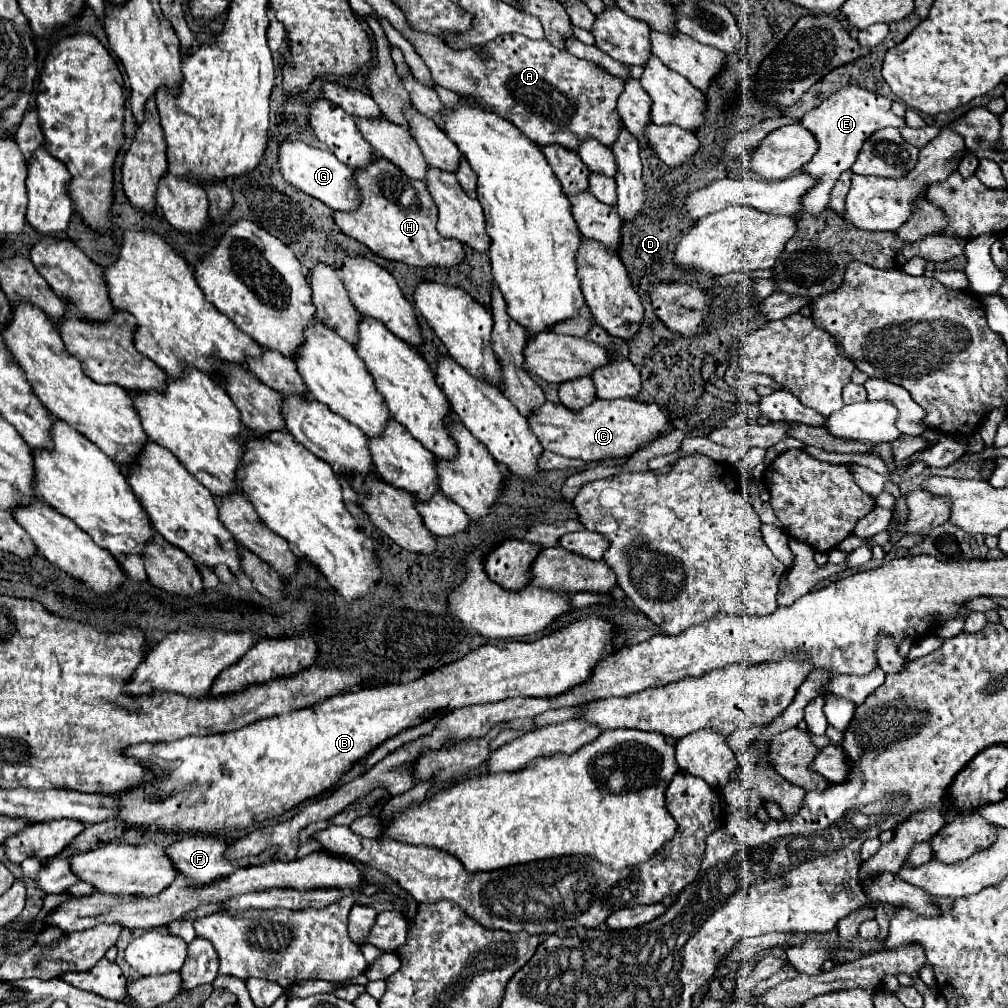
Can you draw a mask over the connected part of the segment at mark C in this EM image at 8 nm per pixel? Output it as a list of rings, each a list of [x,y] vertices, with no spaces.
[[[596,399],[582,411],[570,411],[564,405],[546,401],[544,407],[536,409],[536,413],[528,417],[528,423],[546,451],[554,451],[564,457],[578,457],[584,461],[600,461],[610,457],[630,457],[646,443],[668,431],[672,419],[670,411],[662,405],[640,403],[636,399]]]

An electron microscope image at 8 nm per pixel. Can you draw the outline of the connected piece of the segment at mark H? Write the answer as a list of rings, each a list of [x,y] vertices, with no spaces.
[[[382,157],[364,173],[356,173],[356,181],[364,197],[360,209],[356,213],[334,213],[334,221],[344,235],[360,241],[378,257],[410,267],[450,269],[464,261],[464,247],[458,241],[440,237],[436,231],[436,205],[424,183],[412,181]]]

